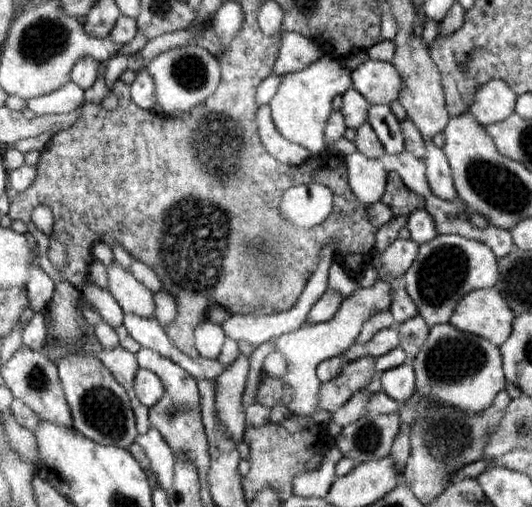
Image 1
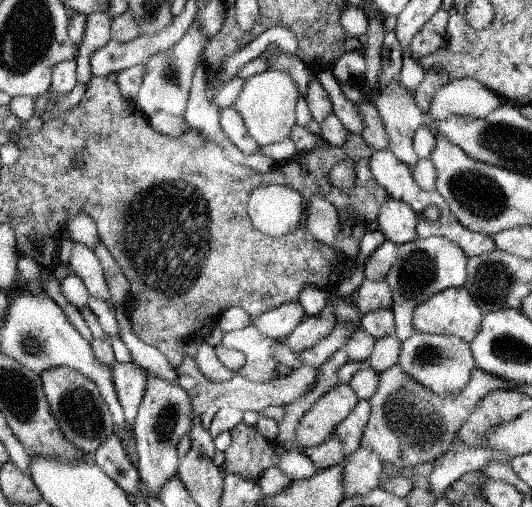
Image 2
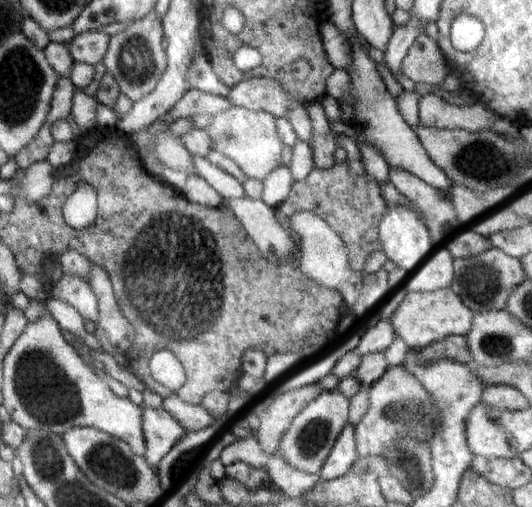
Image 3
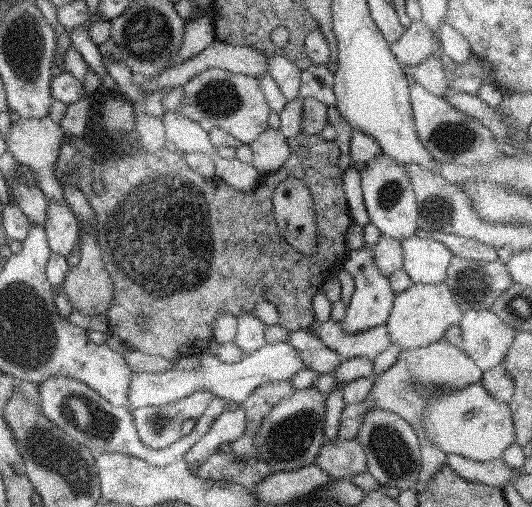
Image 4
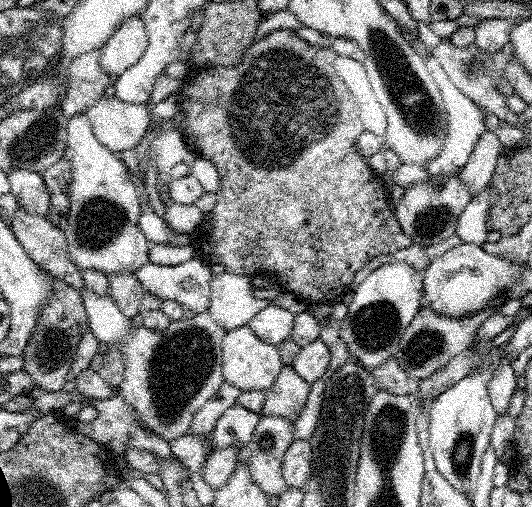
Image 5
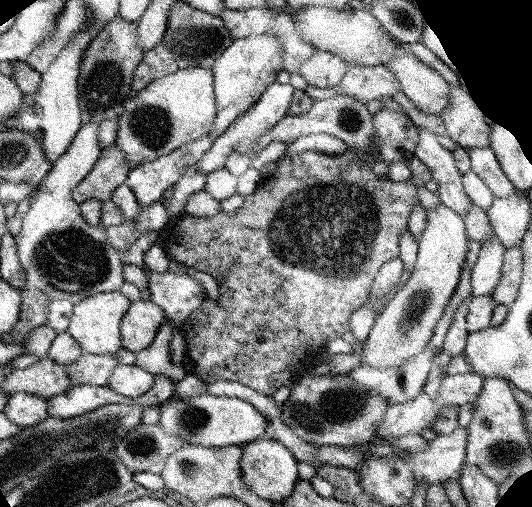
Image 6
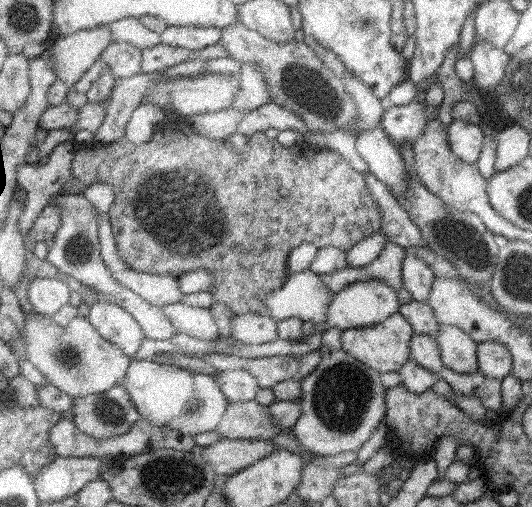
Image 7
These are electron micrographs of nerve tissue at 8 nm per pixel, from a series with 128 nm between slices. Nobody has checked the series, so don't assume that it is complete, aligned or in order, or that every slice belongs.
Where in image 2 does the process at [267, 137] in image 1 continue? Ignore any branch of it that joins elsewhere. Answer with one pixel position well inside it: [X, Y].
[231, 122]

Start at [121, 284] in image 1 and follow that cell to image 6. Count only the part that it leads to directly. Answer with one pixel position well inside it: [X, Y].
[401, 330]

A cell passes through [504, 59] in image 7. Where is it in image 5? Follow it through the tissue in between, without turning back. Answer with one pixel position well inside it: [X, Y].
[459, 421]

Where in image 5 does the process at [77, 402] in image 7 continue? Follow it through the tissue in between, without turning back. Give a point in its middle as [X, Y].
[34, 140]

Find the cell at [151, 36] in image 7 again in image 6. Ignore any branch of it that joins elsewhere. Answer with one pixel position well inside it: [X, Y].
[503, 295]

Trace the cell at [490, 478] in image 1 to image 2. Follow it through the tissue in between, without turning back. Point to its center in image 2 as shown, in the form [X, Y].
[508, 500]

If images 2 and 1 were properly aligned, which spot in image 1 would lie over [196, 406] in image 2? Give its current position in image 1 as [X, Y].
[219, 408]

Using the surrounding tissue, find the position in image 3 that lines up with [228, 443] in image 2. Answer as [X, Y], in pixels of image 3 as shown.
[235, 459]

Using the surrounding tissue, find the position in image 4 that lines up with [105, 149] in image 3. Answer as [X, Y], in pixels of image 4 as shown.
[108, 105]

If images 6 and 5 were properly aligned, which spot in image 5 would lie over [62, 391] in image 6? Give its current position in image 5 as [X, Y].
[294, 417]

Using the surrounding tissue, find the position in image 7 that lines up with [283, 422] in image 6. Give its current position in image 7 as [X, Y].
[369, 137]

